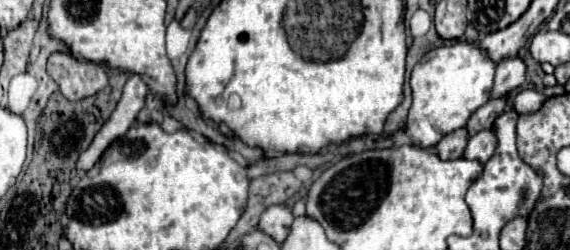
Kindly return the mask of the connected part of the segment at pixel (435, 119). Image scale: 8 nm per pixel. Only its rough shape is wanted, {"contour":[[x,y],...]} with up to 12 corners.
{"contour":[[473,43],[431,49],[411,71],[405,133],[417,147],[465,127],[495,63]]}

